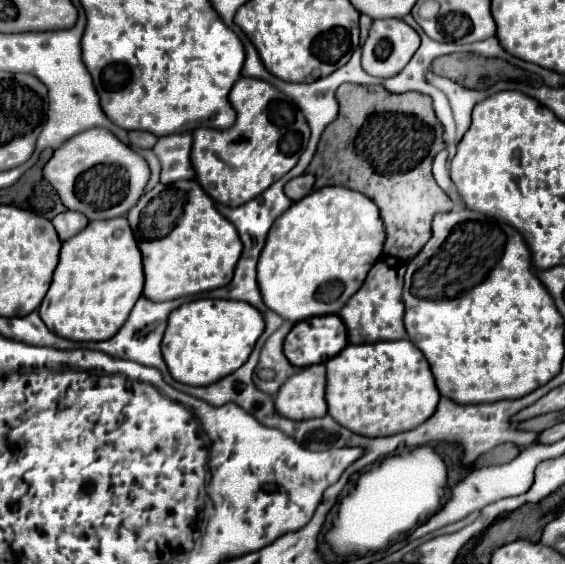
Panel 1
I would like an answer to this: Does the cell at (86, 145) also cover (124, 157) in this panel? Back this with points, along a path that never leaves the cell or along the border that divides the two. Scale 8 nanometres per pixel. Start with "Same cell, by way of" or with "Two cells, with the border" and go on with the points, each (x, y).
Same cell, by way of (105, 147)

